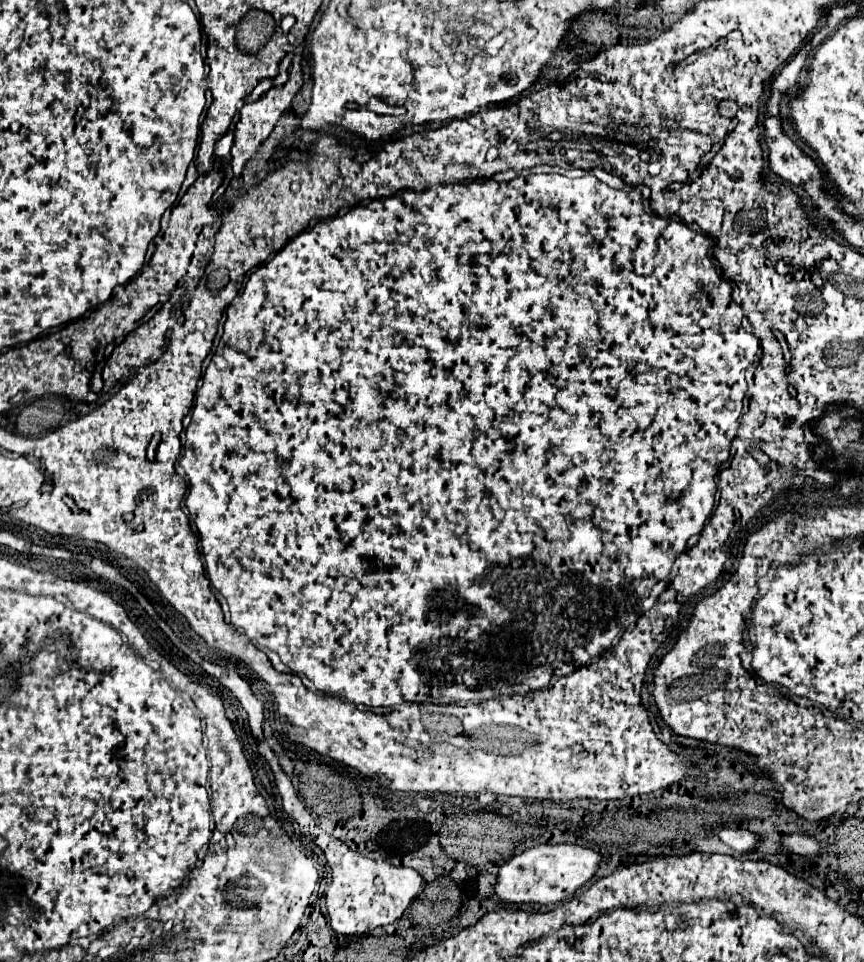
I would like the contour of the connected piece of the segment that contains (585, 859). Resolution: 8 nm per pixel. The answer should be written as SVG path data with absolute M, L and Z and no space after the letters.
M573 843L539 845L523 851L521 855L515 855L499 869L495 893L499 895L499 899L511 903L561 903L569 899L577 889L581 889L587 881L591 881L601 865L601 859L601 853Z

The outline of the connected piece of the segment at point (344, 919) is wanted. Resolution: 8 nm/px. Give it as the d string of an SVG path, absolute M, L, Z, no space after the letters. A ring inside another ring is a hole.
M325 832L316 837L315 842L323 849L327 863L331 865L332 881L325 893L325 901L329 925L335 933L365 935L375 927L389 925L403 915L403 911L421 892L423 878L415 869L367 859ZM355 895L357 899L351 899Z

